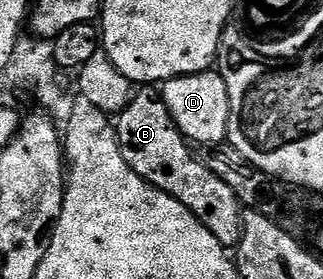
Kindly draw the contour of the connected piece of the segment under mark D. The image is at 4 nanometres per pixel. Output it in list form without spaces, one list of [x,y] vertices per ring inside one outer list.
[[[206,71],[186,77],[173,77],[164,82],[160,89],[161,102],[167,107],[171,119],[177,124],[177,130],[186,142],[194,146],[226,144],[231,119],[231,99],[227,95],[227,83],[223,83],[220,72]]]

